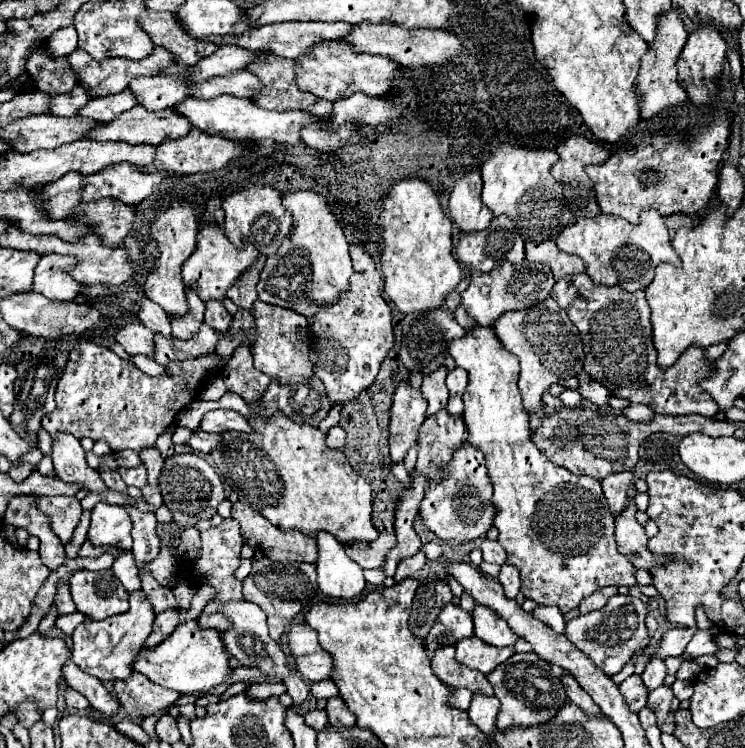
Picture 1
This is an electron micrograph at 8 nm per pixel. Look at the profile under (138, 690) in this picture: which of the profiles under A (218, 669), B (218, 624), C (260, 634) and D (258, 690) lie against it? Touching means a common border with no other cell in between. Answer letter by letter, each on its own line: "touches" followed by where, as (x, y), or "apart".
A: touches (156, 683)
B: apart
C: apart
D: apart

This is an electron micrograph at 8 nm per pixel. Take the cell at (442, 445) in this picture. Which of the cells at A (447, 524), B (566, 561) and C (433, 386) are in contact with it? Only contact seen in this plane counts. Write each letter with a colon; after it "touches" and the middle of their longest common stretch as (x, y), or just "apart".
A: touches (447, 464)
B: touches (465, 427)
C: touches (436, 411)

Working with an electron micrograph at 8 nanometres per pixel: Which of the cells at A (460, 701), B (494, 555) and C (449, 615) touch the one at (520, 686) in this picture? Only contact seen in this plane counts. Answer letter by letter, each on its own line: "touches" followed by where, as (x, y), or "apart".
A: apart
B: apart
C: apart

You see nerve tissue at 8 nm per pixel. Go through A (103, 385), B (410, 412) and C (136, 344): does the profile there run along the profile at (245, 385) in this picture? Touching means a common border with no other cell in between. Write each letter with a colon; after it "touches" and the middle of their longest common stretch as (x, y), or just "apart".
A: touches (224, 365)
B: apart
C: apart

